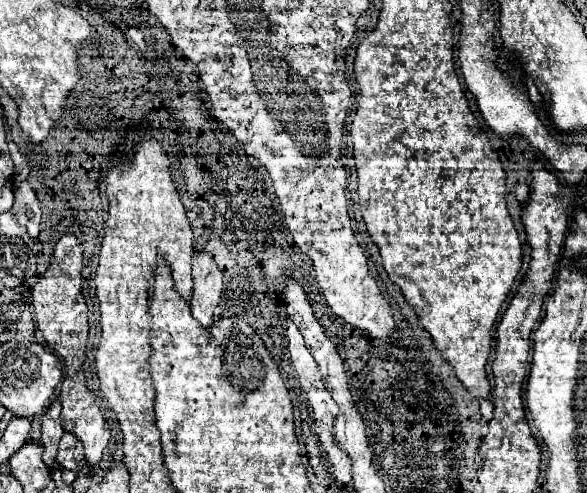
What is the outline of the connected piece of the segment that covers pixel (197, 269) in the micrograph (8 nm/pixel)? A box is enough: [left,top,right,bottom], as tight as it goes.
[192,252,224,326]

